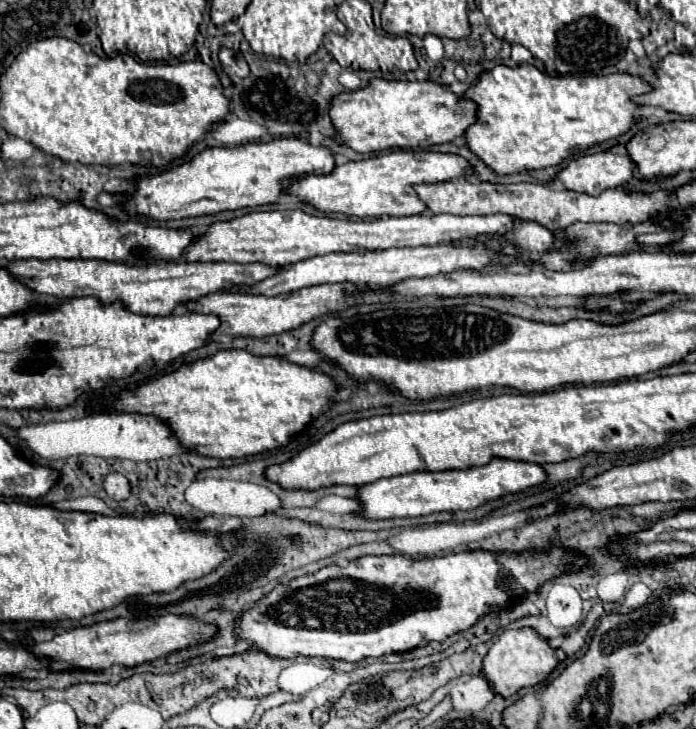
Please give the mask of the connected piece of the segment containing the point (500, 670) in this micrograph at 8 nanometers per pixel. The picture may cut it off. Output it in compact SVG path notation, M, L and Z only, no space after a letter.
M519 628L505 630L499 636L499 640L489 648L487 656L483 658L481 672L489 686L495 690L495 694L509 698L525 686L535 686L543 682L557 664L559 660L555 658L555 650L547 644L547 640L543 640L533 628Z

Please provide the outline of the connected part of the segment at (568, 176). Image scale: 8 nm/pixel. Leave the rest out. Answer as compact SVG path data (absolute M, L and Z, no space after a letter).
M599 152L569 162L557 180L567 190L599 196L603 190L625 186L635 174L637 166L627 152Z

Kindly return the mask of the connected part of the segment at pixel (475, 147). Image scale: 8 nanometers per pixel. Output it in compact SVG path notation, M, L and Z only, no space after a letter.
M521 64L521 66L495 66L491 72L483 72L477 80L477 84L471 86L471 90L467 90L463 96L465 98L471 98L477 102L479 110L477 110L477 122L465 132L465 138L467 138L467 144L469 148L487 164L491 166L497 174L513 174L513 172L523 172L523 170L537 170L537 168L547 168L547 166L559 166L563 164L563 160L567 160L571 156L573 150L587 150L587 148L593 148L595 144L601 144L605 140L611 140L611 138L619 138L623 134L627 134L633 126L635 126L635 112L639 108L639 104L633 102L633 96L639 96L639 94L645 94L645 92L651 92L651 84L639 76L633 76L633 74L625 74L625 72L619 72L619 74L609 74L609 76L549 76L549 74L543 74L539 72L535 66L531 64Z

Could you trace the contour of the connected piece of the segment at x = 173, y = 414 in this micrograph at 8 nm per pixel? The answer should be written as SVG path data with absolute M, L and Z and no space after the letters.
M221 350L221 352L217 352L211 358L193 362L189 366L181 366L177 372L165 374L165 376L161 376L161 378L149 382L149 384L143 384L143 386L135 388L135 390L121 392L119 394L119 400L111 406L111 410L117 410L117 412L139 412L139 414L159 416L161 420L167 420L171 424L175 436L179 438L179 442L183 446L187 446L189 450L197 450L203 456L213 456L213 458L245 458L245 456L255 456L255 454L269 452L269 450L275 450L279 446L285 446L291 436L295 436L297 432L301 432L313 418L319 418L321 414L325 414L329 410L329 406L333 404L335 394L337 394L337 384L335 384L335 380L329 374L317 372L317 370L307 368L307 366L293 364L293 362L289 362L285 358L279 358L279 356L253 356L253 354L245 352L245 350Z

